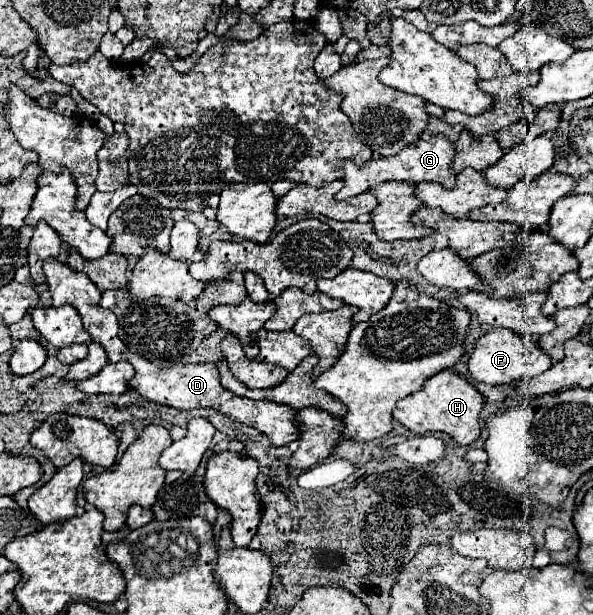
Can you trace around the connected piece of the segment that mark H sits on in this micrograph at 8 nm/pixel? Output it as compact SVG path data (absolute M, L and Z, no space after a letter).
M447 369L429 377L421 391L401 399L393 411L393 417L415 435L423 435L429 431L445 431L447 435L453 435L457 445L469 445L479 437L479 413L483 409L483 403L483 395L471 383Z

